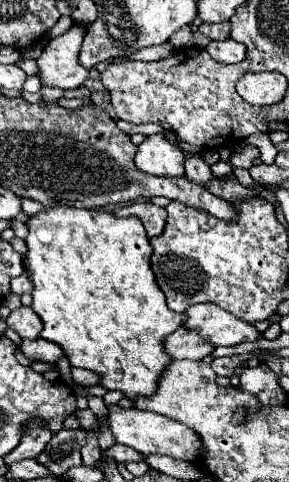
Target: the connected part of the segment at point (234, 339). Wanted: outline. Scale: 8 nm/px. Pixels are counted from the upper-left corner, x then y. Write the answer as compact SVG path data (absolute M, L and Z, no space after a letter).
M196 304L196 308L188 308L184 328L208 336L214 346L234 346L262 338L262 332L258 332L254 324L232 316L216 304Z

